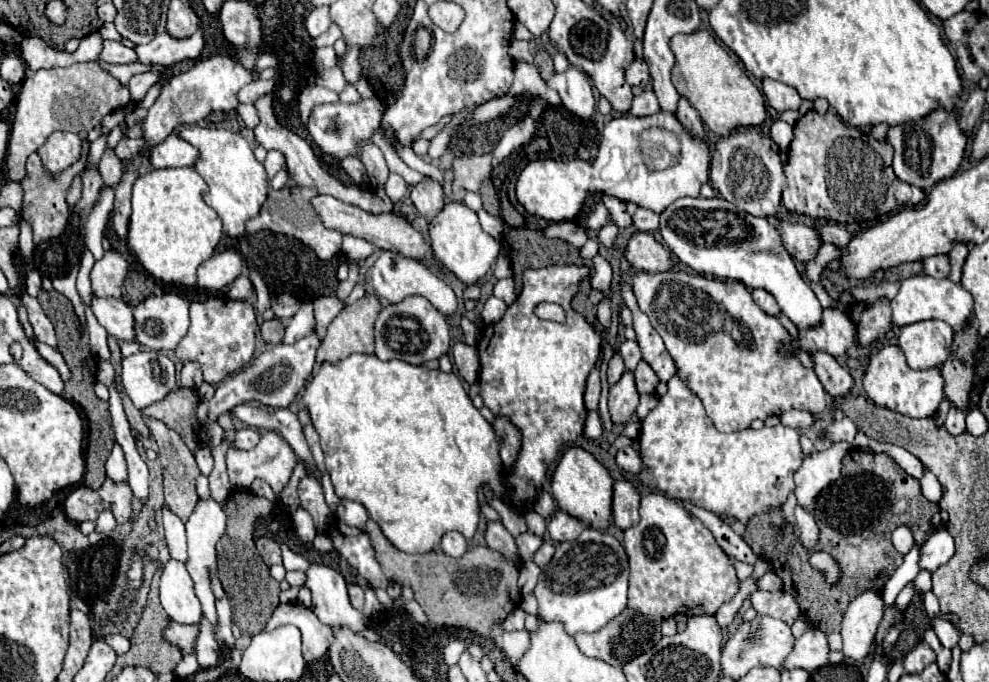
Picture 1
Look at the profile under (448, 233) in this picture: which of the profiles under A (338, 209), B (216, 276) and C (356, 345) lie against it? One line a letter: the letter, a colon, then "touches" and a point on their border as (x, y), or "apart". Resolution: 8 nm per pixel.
A: touches (431, 247)
B: apart
C: apart

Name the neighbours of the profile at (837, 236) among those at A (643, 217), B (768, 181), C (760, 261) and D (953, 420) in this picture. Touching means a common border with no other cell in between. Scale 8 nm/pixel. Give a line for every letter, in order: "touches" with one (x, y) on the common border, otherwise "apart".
A: apart
B: apart
C: apart
D: apart

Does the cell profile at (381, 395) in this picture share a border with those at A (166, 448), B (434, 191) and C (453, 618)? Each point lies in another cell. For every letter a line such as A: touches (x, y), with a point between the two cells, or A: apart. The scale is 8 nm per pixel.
A: apart
B: apart
C: touches (396, 545)

